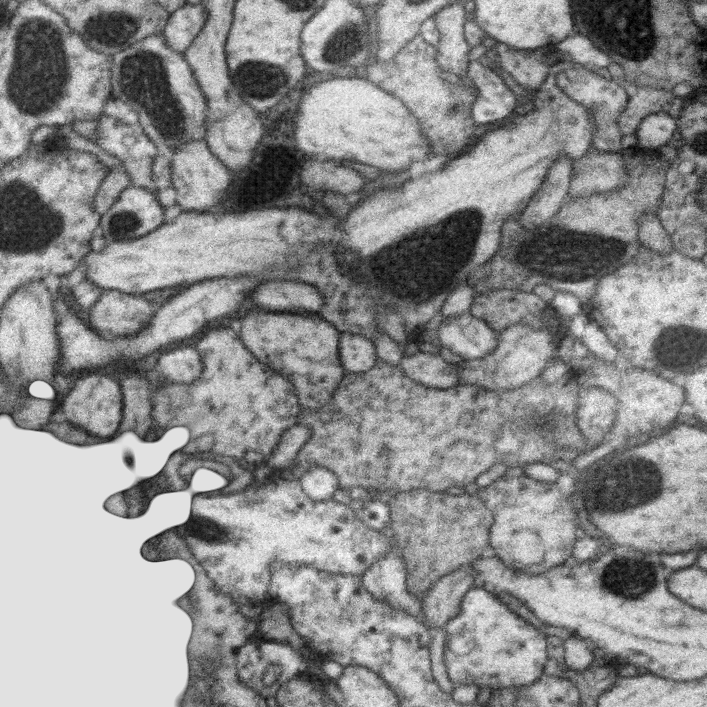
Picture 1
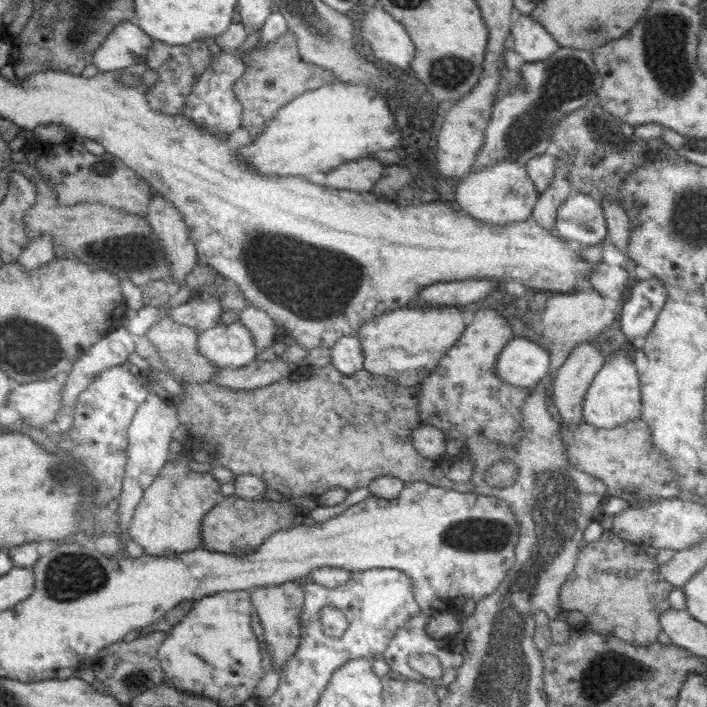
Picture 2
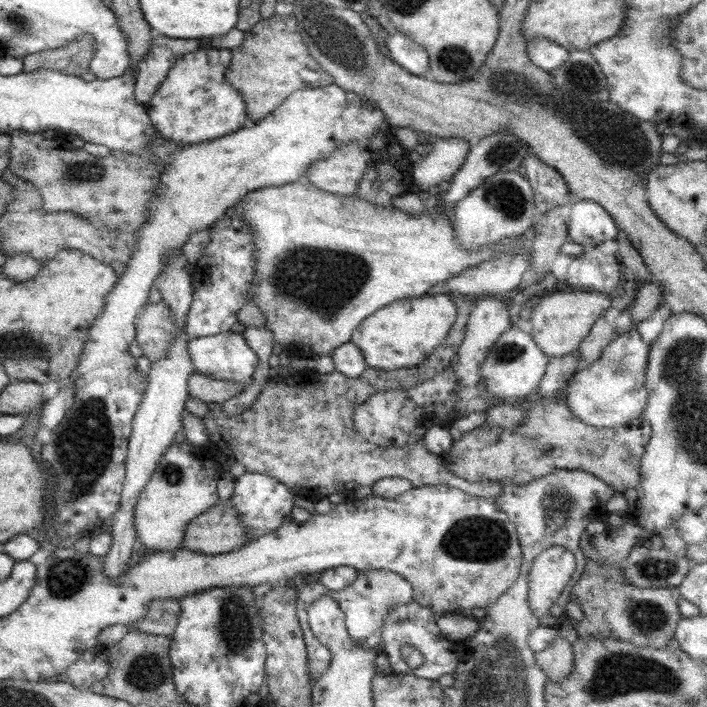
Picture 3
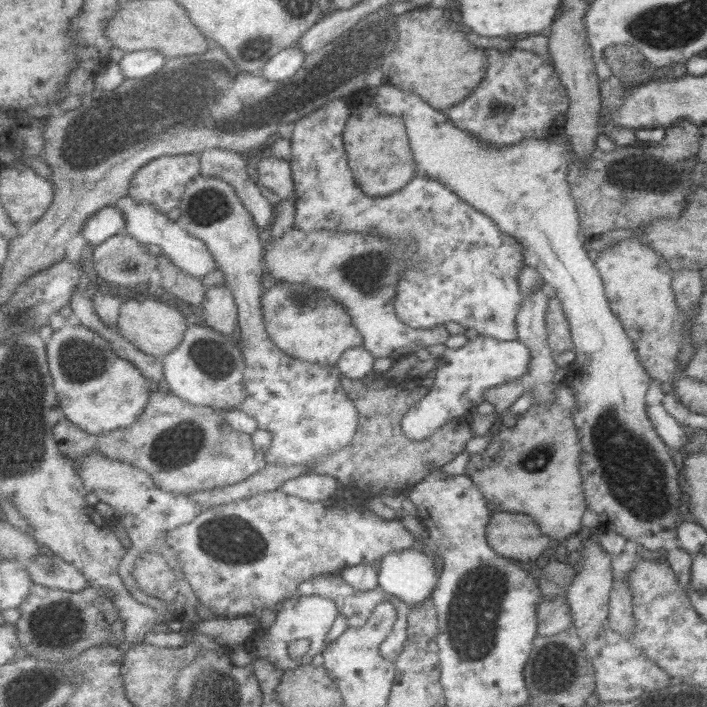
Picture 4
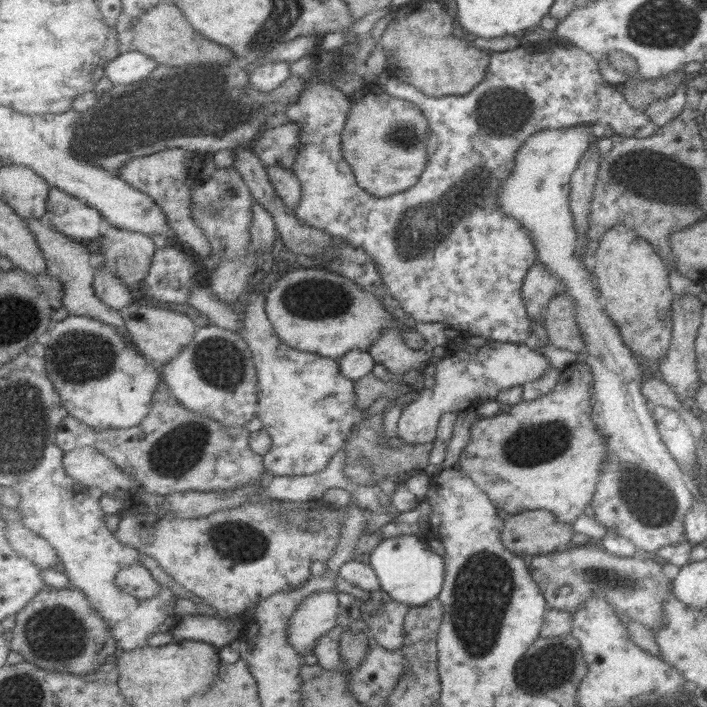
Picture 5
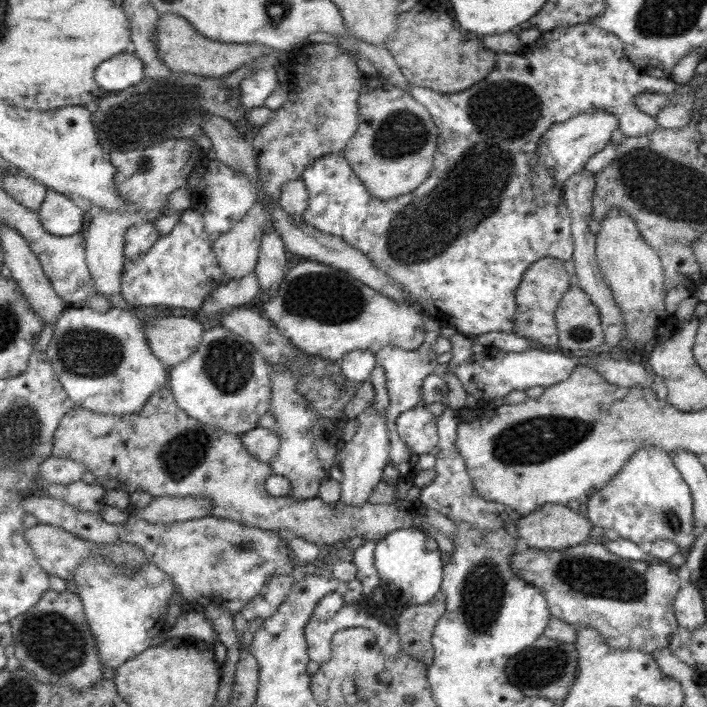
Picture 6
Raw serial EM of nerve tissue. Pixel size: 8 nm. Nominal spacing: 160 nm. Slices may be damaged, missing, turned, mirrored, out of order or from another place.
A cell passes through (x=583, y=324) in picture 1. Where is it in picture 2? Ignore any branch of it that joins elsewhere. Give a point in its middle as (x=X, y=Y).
(x=116, y=349)

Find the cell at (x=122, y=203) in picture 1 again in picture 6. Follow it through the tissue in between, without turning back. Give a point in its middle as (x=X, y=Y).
(x=59, y=216)

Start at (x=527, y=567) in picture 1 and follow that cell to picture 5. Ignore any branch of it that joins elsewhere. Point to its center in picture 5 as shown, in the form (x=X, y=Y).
(x=544, y=454)

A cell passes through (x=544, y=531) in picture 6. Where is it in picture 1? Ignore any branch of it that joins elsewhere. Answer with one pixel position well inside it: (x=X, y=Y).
(x=437, y=533)

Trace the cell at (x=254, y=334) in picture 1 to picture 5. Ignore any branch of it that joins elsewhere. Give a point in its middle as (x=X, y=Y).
(x=320, y=312)

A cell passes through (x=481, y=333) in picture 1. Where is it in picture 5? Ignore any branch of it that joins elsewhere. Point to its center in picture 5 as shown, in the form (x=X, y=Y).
(x=464, y=379)

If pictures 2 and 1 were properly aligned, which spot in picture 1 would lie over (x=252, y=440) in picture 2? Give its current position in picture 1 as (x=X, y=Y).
(x=454, y=440)

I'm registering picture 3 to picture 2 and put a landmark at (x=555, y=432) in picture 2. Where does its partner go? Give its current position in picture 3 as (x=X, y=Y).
(x=555, y=432)

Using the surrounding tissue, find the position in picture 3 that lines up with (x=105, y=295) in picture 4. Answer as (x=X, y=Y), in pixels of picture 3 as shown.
(x=601, y=295)

